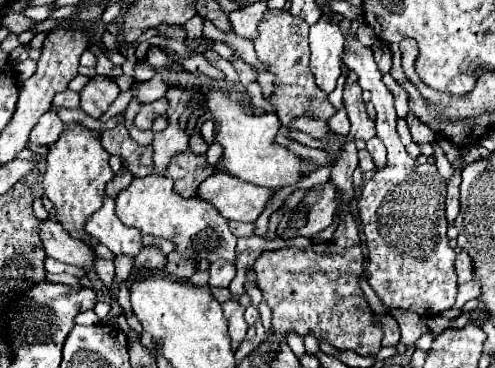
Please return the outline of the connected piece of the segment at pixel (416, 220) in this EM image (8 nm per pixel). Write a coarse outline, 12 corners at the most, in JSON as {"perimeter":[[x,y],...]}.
{"perimeter":[[372,50],[342,62],[372,92],[388,162],[362,186],[368,282],[386,308],[456,302],[446,178],[416,164]]}

